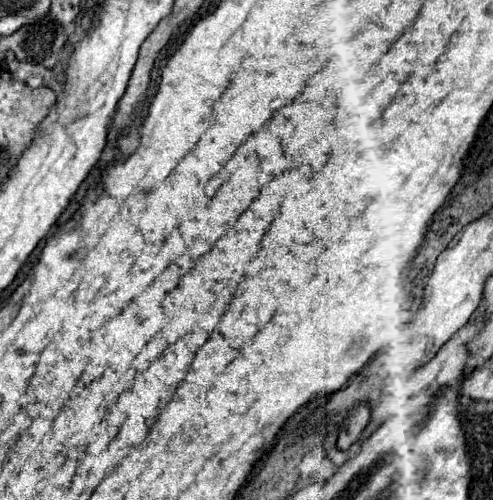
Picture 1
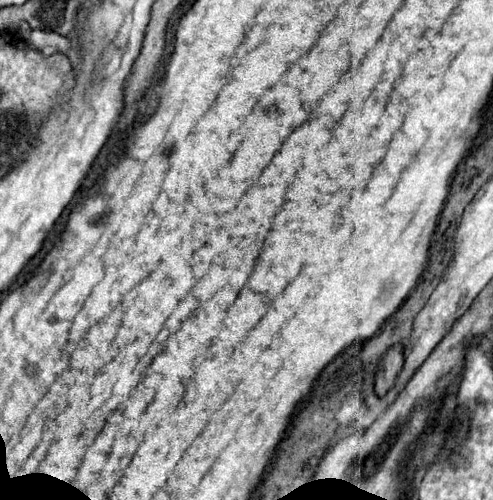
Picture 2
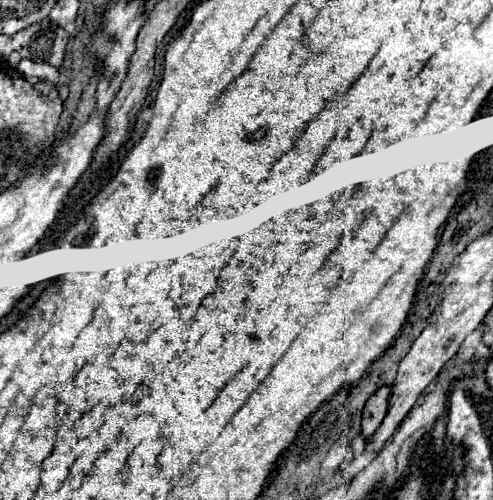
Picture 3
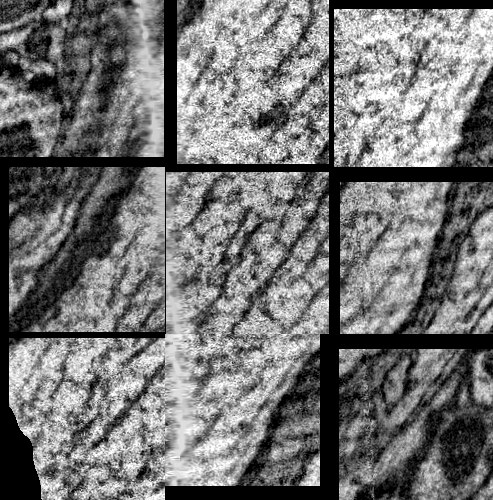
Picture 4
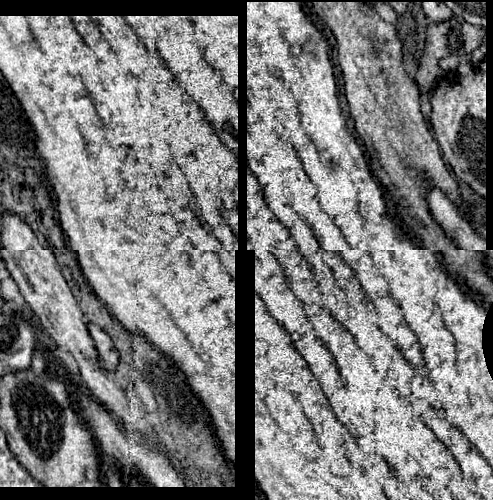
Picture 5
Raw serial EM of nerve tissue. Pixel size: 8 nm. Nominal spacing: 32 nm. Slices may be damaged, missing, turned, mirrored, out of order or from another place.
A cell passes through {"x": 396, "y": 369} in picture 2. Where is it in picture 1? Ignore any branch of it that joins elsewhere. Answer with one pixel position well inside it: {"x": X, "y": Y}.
{"x": 357, "y": 427}

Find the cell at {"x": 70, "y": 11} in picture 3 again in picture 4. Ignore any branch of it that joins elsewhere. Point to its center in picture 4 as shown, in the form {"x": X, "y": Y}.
{"x": 62, "y": 4}

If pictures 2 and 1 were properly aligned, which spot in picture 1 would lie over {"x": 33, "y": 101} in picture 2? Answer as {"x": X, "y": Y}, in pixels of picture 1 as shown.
{"x": 15, "y": 132}

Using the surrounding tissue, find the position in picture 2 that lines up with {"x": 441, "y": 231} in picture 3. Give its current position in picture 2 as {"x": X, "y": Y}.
{"x": 450, "y": 179}

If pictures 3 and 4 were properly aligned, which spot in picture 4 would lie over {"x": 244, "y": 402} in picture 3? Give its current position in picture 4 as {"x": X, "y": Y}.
{"x": 248, "y": 353}

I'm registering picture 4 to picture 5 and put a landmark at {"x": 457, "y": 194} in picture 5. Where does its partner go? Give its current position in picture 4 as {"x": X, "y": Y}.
{"x": 44, "y": 207}

